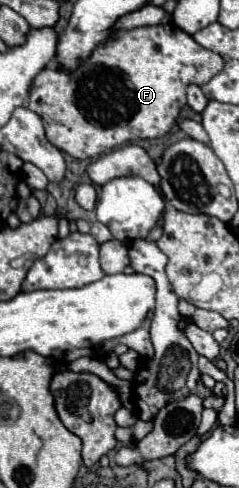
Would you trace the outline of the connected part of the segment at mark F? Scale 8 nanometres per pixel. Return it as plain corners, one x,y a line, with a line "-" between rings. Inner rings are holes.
175,24
139,26
133,30
121,30
113,40
99,46
89,60
85,60
75,72
59,68
45,68
37,74
33,90
29,94
27,108
33,110
45,126
47,140
61,152
79,160
89,160
113,146
129,140
159,138
175,126
181,106
185,106
185,90
189,82
205,84
223,70
223,58
211,50
205,50

